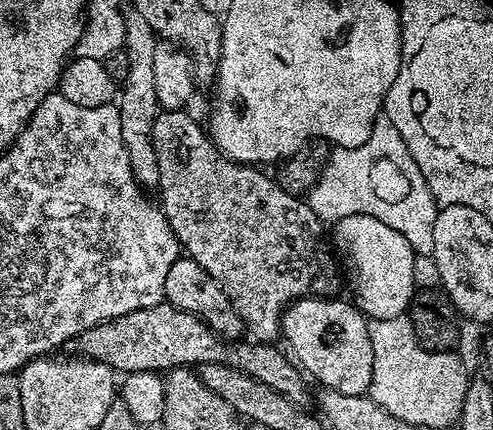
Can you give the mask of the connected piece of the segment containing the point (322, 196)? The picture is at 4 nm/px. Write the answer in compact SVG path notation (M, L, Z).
M379 121L373 127L371 137L363 141L363 145L358 147L334 146L329 152L329 160L315 184L307 196L307 202L311 210L324 221L332 225L343 217L352 215L370 215L383 225L391 225L403 237L407 237L407 245L411 245L413 254L418 257L432 256L435 245L435 217L437 216L439 205L433 200L431 189L419 169L419 165L411 157L403 137L399 137L399 129L387 121Z

